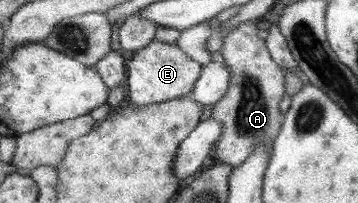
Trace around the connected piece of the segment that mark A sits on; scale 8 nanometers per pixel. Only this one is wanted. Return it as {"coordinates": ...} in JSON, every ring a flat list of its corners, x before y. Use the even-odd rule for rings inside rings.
{"coordinates":[[250,20,232,28,223,38,224,64,201,64,202,72,190,97,200,105,212,105,211,117,222,124,220,139,213,154,219,161,232,167,242,165,259,141,273,143,281,128,282,115,278,103,284,97,284,72,271,58,265,39,258,36,264,24]]}

